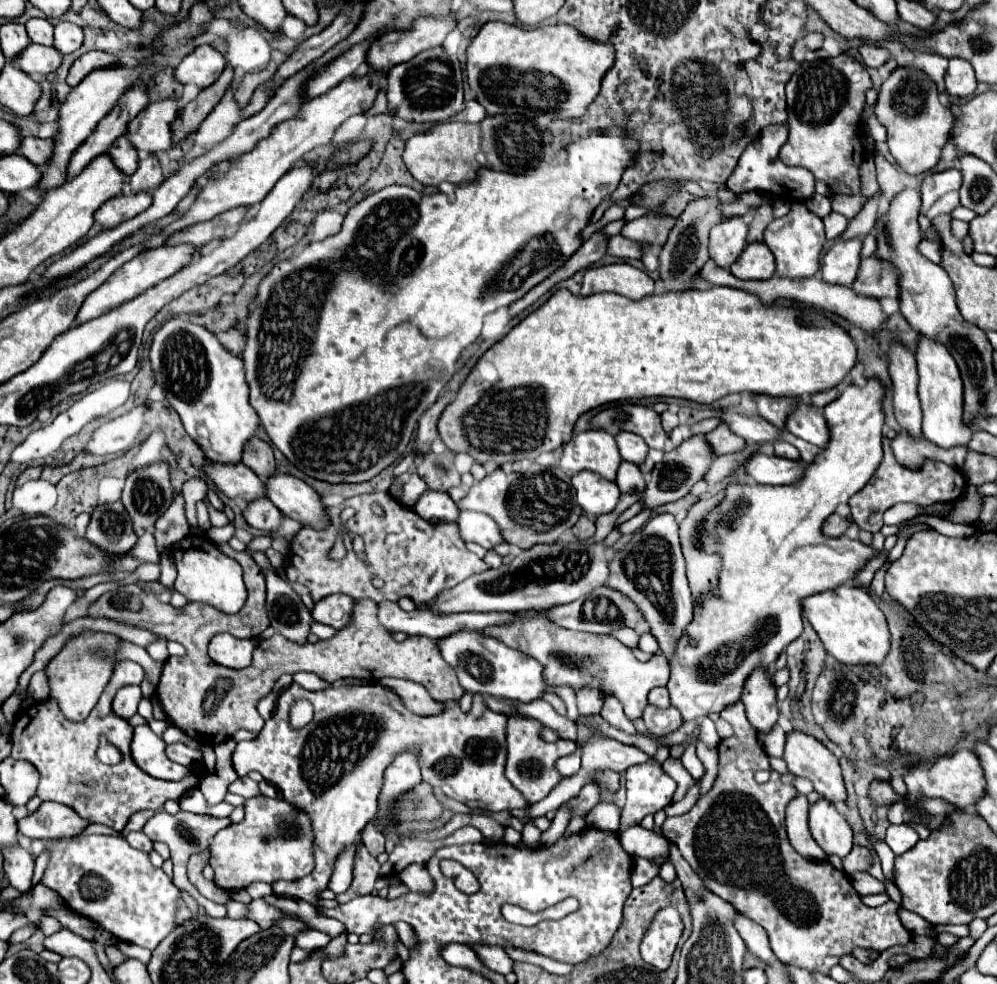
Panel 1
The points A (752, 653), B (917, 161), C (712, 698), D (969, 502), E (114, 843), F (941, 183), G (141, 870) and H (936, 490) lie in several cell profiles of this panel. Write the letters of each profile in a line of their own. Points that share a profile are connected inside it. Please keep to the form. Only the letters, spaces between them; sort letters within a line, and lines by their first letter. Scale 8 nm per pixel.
A C
B
D
E G
F
H

